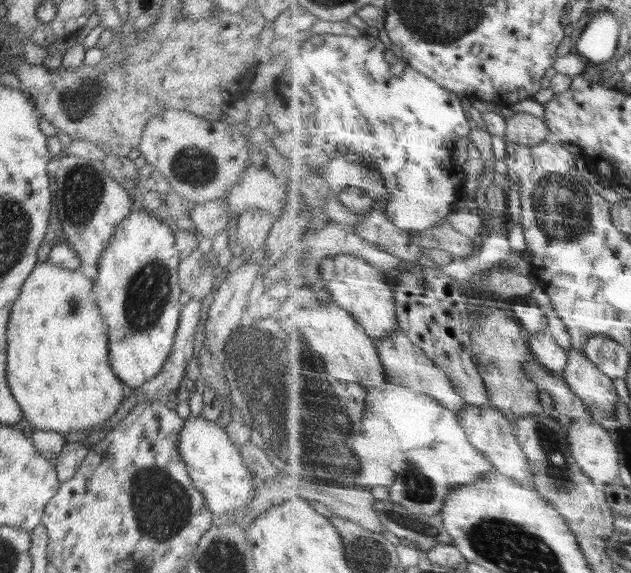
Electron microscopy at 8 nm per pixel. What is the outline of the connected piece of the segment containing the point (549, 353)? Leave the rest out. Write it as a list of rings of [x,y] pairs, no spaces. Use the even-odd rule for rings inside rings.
[[[548,331],[531,335],[530,340],[535,359],[551,371],[563,374],[569,365],[569,351],[561,347]]]

